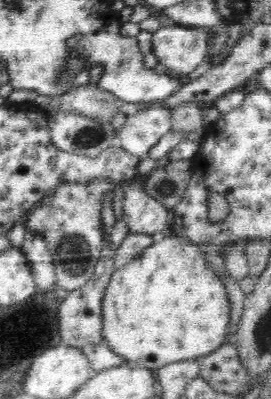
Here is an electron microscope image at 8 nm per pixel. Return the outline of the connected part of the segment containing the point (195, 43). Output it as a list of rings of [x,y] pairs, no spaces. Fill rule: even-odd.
[[[167,22],[165,26],[152,33],[152,51],[157,57],[158,63],[167,68],[166,73],[168,75],[181,79],[184,76],[190,76],[208,57],[210,37],[210,30],[207,28],[189,28]]]

